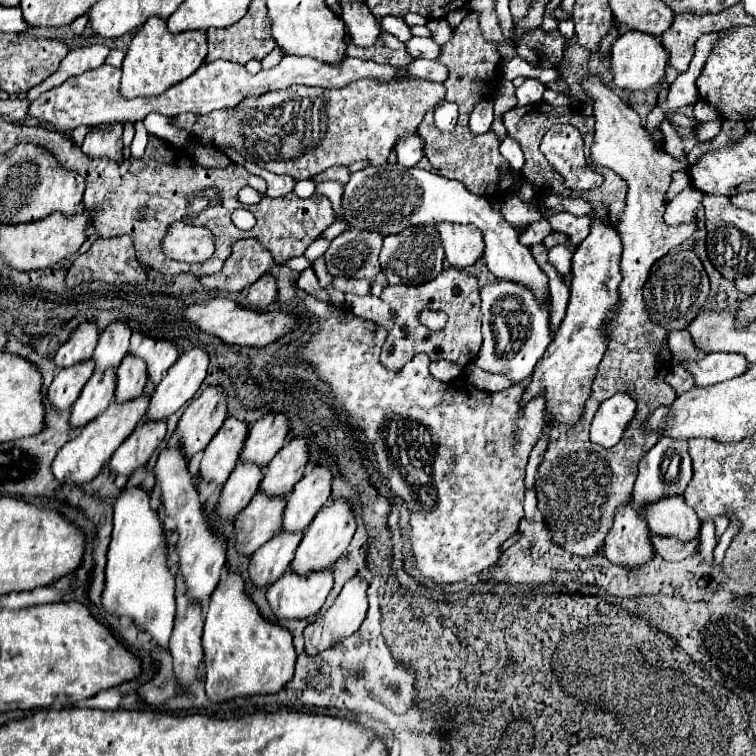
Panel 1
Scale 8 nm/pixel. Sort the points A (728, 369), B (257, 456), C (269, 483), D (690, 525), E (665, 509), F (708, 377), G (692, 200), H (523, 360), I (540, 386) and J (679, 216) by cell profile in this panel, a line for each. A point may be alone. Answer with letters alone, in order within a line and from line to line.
A F
B
C
D E
G J
H
I

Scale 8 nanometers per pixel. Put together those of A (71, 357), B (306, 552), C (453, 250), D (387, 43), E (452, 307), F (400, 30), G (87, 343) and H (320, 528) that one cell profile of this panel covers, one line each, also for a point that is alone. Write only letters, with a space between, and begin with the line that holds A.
A G
B H
C
D
E
F

